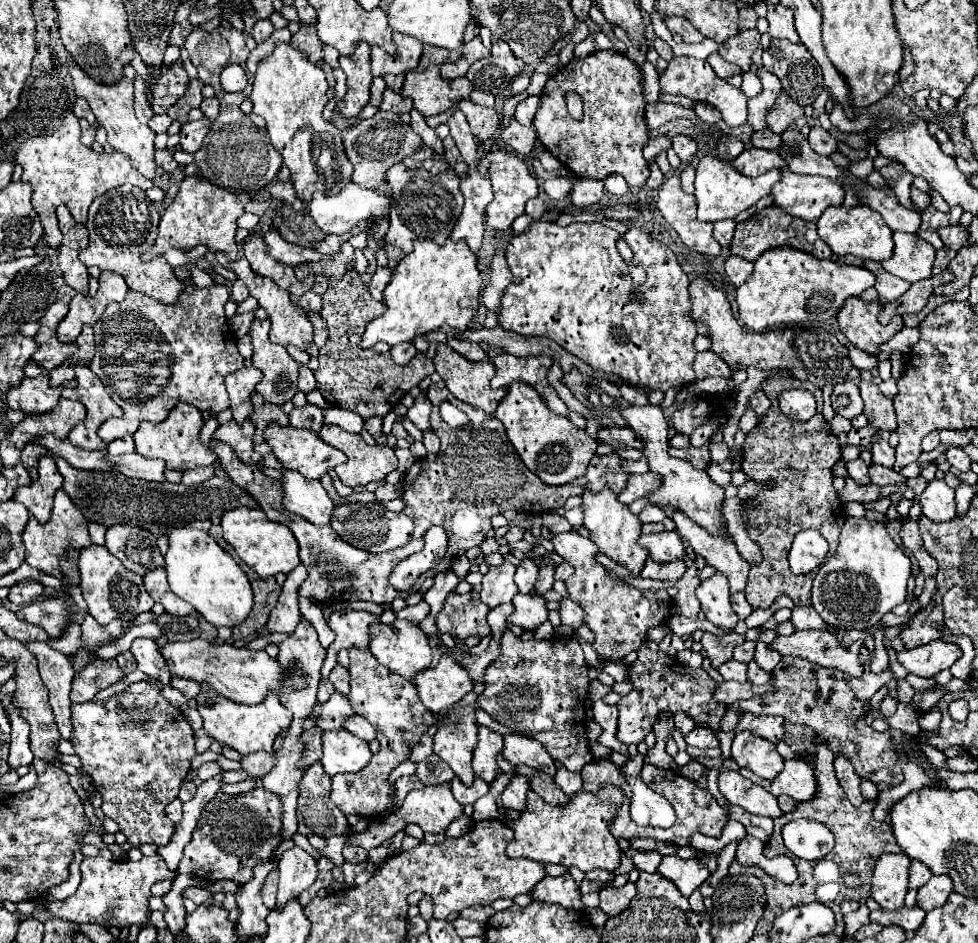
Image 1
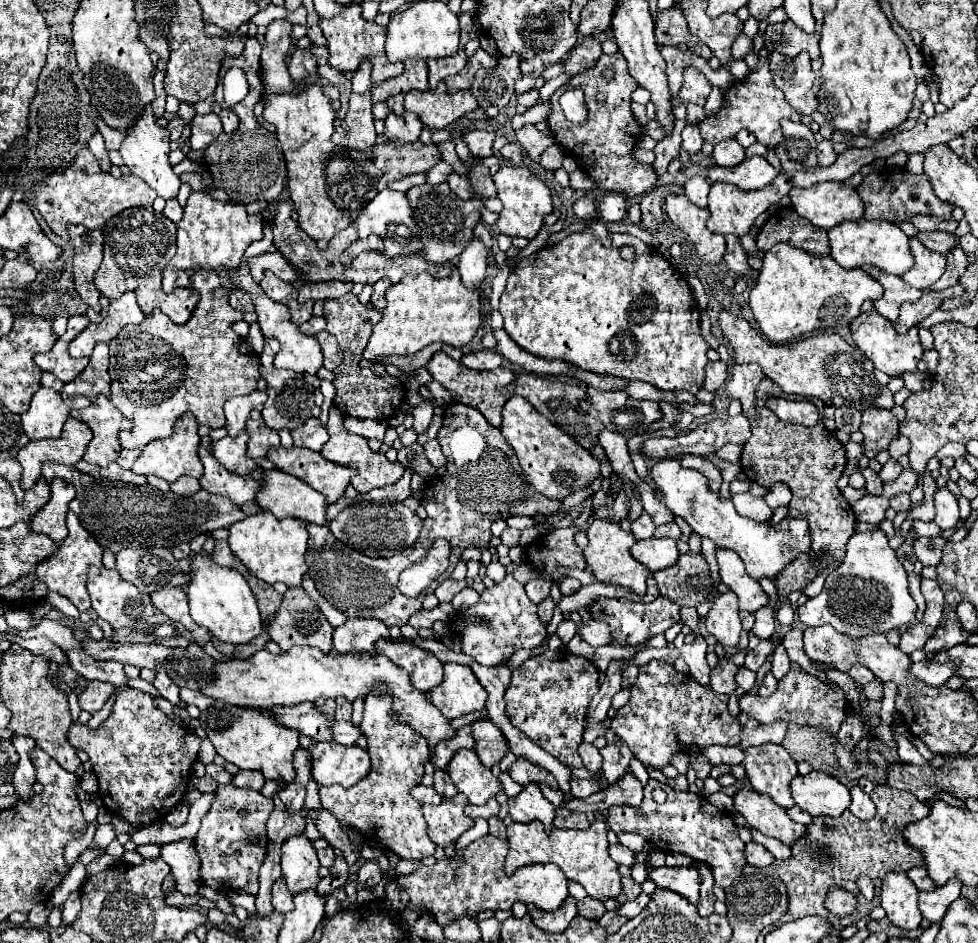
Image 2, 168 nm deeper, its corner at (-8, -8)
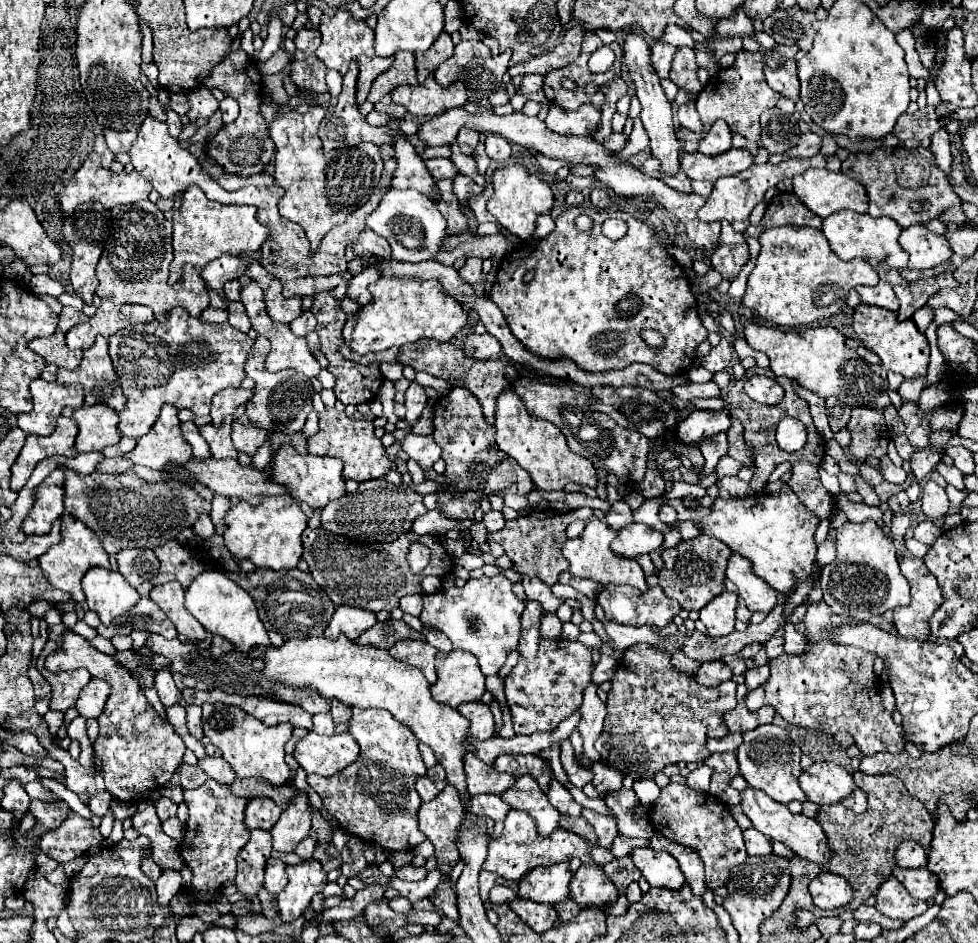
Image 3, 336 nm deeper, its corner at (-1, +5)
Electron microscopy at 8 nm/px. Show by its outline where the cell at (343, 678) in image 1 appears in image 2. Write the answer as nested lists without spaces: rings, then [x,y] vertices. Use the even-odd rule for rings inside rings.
[[[341,697],[341,699],[337,699],[337,711],[335,711],[335,719],[337,721],[349,721],[351,719],[351,703],[345,699],[345,697]]]

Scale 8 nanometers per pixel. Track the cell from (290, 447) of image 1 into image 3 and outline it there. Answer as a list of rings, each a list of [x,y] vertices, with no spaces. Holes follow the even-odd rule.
[[[284,444],[272,458],[272,480],[286,486],[290,496],[298,502],[306,502],[310,508],[324,508],[328,502],[346,494],[342,478],[342,462],[338,458],[322,458],[310,454],[298,454],[290,444]]]

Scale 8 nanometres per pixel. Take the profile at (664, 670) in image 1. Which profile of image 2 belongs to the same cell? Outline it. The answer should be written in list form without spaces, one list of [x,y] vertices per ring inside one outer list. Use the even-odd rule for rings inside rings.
[[[649,661],[639,667],[639,677],[631,687],[631,699],[617,711],[611,729],[629,745],[633,755],[643,763],[661,769],[669,757],[685,745],[739,745],[739,719],[727,713],[727,695],[717,695],[709,685],[699,685],[693,677],[675,671],[673,665]]]

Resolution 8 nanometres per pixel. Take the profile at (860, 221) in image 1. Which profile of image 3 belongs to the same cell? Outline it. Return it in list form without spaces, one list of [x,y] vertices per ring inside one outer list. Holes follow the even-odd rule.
[[[842,210],[842,212],[830,214],[828,218],[824,218],[822,232],[824,232],[830,248],[842,260],[854,260],[854,258],[868,260],[868,258],[876,258],[876,260],[886,262],[888,266],[892,266],[896,270],[902,270],[908,264],[906,252],[898,244],[898,236],[900,236],[902,228],[894,220],[890,220],[886,216],[874,218],[870,214],[858,214],[858,212]]]

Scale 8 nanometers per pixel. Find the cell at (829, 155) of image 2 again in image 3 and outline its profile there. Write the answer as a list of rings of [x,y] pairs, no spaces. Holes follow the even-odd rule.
[[[808,132],[808,134],[802,134],[802,142],[798,142],[798,146],[790,148],[788,152],[784,154],[774,154],[770,156],[770,162],[782,162],[786,158],[810,158],[814,154],[820,152],[820,136],[814,134],[814,132]]]

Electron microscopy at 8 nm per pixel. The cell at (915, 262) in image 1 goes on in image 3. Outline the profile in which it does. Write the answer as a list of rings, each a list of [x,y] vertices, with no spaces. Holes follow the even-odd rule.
[[[910,226],[898,238],[904,252],[908,252],[908,268],[934,268],[952,258],[952,248],[944,236],[930,232],[926,226]]]

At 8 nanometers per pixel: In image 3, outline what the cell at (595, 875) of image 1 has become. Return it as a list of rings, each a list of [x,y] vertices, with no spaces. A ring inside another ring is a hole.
[[[624,856],[624,858],[604,864],[604,874],[614,882],[614,886],[620,892],[626,890],[626,886],[632,884],[634,880],[640,880],[640,870],[636,870],[636,866],[632,866],[632,864],[634,862],[630,856]]]

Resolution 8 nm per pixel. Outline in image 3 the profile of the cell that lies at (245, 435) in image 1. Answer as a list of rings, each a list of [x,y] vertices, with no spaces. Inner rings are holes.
[[[212,424],[200,426],[200,434],[208,442],[212,458],[236,458],[236,450],[230,440],[230,430],[232,430],[230,426],[220,428],[214,428]]]

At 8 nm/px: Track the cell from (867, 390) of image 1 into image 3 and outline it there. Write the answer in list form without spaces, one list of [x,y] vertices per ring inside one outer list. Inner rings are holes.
[[[866,406],[852,408],[848,432],[850,432],[848,452],[858,462],[864,462],[868,456],[876,456],[876,458],[886,456],[886,446],[890,442],[890,436],[880,410]]]

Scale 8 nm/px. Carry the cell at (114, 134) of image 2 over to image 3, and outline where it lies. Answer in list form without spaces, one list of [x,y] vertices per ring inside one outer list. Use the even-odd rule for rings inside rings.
[[[104,130],[104,138],[108,142],[108,148],[118,154],[118,152],[128,152],[134,138],[136,138],[136,132],[114,132],[114,130]]]

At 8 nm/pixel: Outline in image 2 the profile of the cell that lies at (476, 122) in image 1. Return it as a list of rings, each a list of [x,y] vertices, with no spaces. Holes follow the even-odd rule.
[[[473,125],[463,135],[463,139],[467,141],[469,151],[473,151],[473,157],[491,157],[493,155],[493,141],[495,141],[493,131],[489,131],[481,125]]]

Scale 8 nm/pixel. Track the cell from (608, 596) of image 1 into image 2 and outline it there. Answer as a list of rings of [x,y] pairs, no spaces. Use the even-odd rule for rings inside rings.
[[[659,595],[655,601],[651,603],[633,603],[633,601],[617,601],[617,599],[593,599],[587,605],[587,611],[591,613],[593,619],[603,621],[611,627],[611,643],[627,643],[627,645],[641,645],[647,639],[651,639],[657,633],[665,633],[671,625],[675,625],[681,617],[679,617],[679,607],[665,599],[663,595]]]

